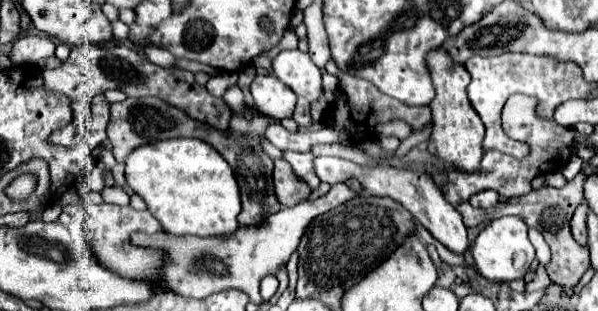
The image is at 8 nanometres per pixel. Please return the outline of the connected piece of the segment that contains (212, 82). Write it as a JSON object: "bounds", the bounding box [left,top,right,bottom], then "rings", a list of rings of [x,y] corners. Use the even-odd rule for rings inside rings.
{"bounds":[207,73,237,97],"rings":[[[219,73],[217,77],[211,77],[207,81],[207,91],[213,97],[223,97],[223,93],[227,91],[227,87],[237,83],[237,73]]]}

